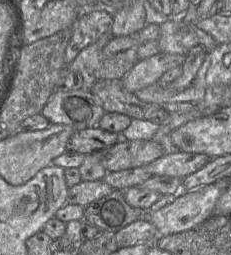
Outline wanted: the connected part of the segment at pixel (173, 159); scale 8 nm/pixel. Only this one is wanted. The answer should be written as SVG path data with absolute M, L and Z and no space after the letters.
M168 152L145 167L151 175L171 176L180 179L202 168L210 158L202 153Z

